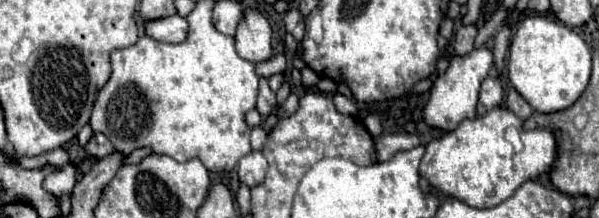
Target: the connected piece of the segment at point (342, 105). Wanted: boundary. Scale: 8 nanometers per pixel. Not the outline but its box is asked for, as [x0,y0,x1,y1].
[332,94,358,116]

